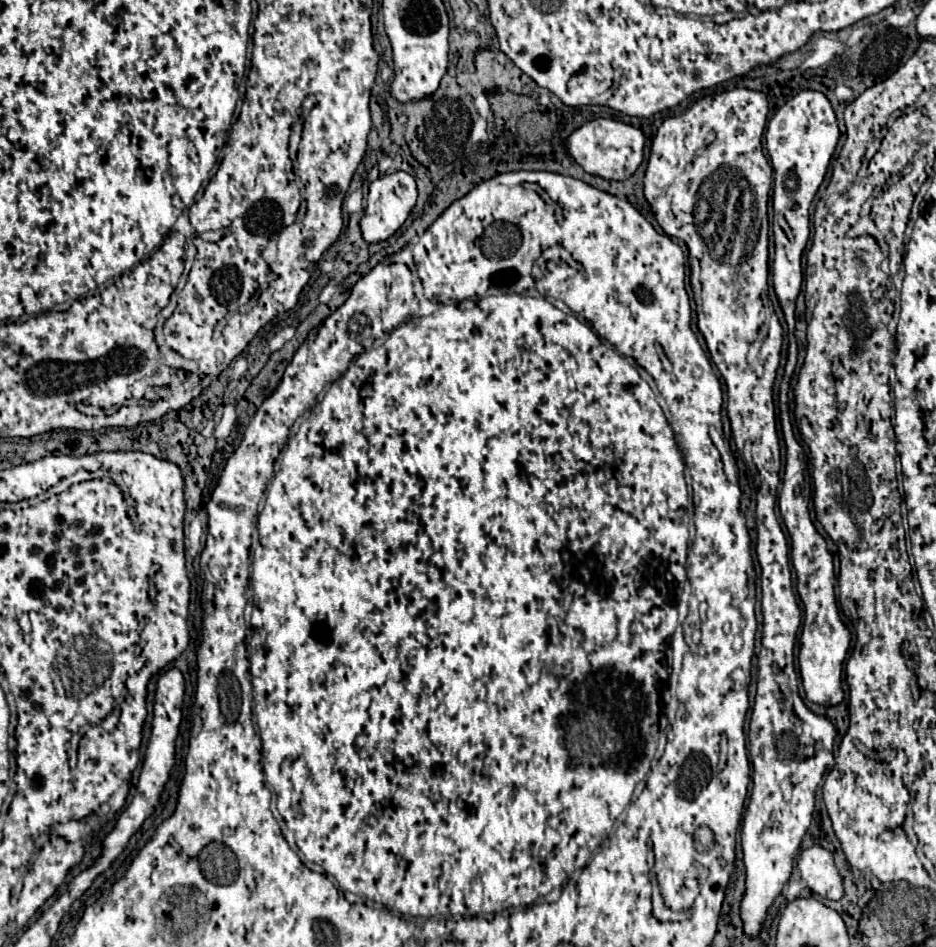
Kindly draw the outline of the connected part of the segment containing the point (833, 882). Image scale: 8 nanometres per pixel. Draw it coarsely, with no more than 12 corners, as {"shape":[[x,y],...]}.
{"shape":[[803,850],[797,868],[821,898],[841,900],[843,878],[833,854]]}

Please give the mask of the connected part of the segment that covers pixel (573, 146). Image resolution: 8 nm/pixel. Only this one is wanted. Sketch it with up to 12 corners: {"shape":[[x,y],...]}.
{"shape":[[613,118],[573,130],[567,154],[585,172],[627,180],[643,162],[641,130]]}

